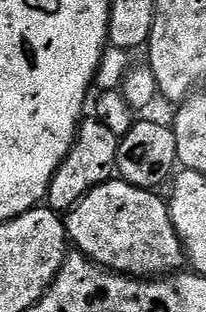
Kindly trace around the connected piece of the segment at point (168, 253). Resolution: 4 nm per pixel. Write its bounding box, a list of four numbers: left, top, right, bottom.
[65,180,185,280]

